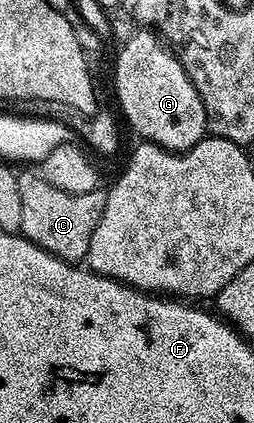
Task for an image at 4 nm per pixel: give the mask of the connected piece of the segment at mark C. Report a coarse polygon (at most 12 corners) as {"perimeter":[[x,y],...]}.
{"perimeter":[[18,173],[19,233],[83,263],[107,193],[71,194]]}

